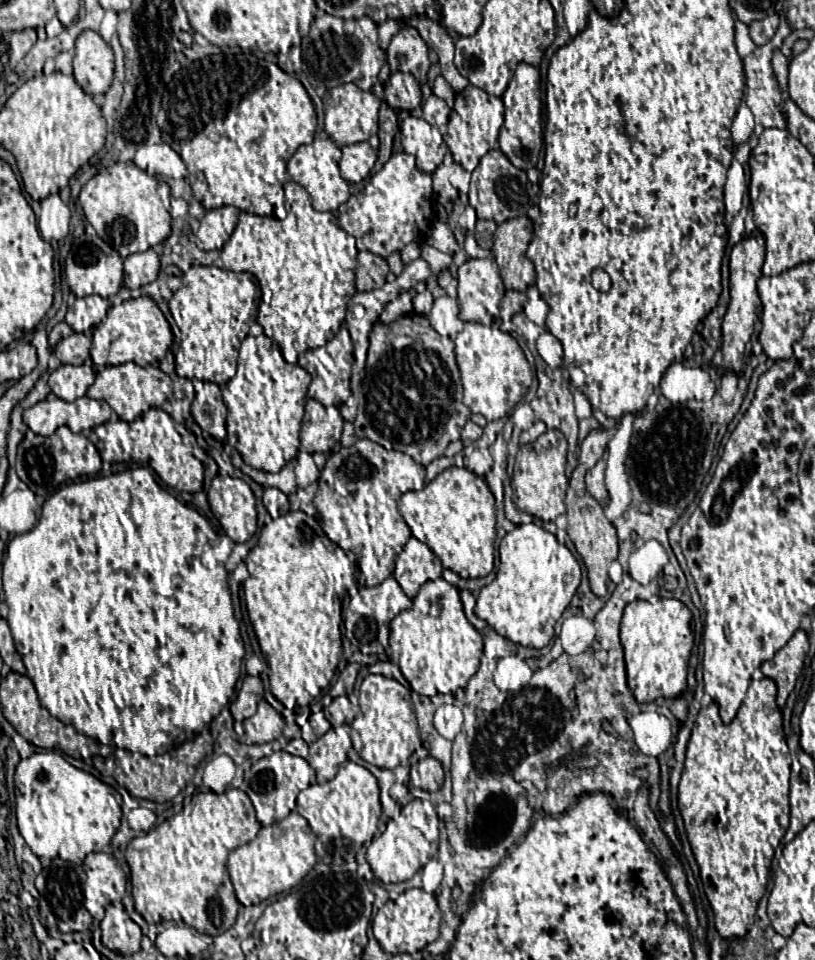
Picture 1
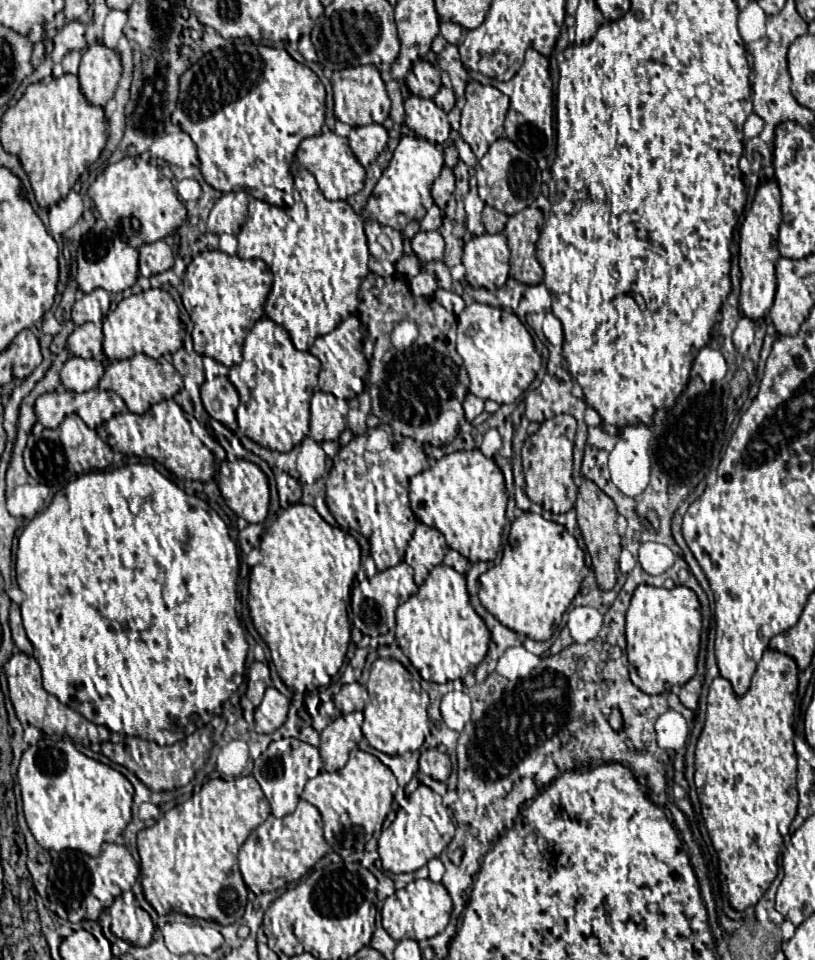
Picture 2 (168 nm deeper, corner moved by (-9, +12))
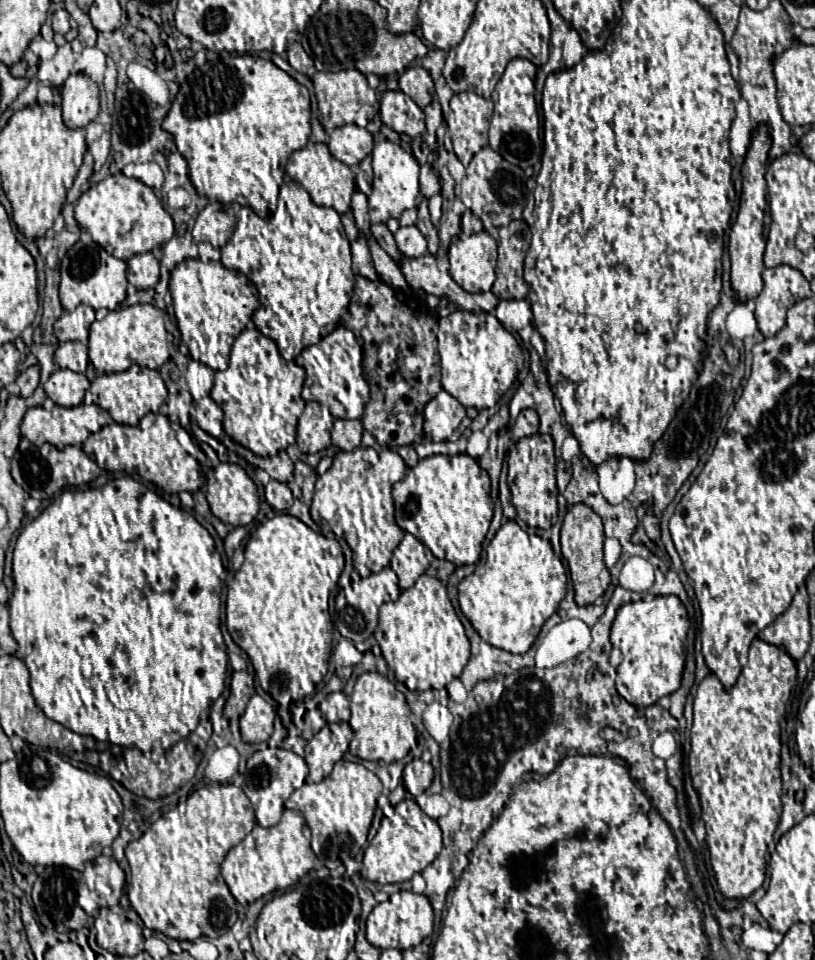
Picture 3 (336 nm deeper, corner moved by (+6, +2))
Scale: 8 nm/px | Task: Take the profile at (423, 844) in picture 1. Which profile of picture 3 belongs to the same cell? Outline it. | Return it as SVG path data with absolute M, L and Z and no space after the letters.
M413 799L397 804L394 811L393 819L382 819L379 831L363 857L365 879L381 885L409 881L415 873L421 873L443 848L442 831L437 821L429 818Z

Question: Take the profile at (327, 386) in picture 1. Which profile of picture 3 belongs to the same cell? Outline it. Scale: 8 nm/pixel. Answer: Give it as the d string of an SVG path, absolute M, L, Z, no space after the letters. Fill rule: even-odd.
M345 327L335 329L311 349L303 349L295 363L303 365L309 371L301 393L306 402L315 401L327 405L335 419L359 419L363 415L363 407L369 401L369 383L363 377L361 345L351 331L347 331ZM331 347L335 349L333 357L329 357Z

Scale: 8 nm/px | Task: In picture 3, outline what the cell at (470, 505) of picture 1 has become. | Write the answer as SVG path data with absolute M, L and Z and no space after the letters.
M467 453L425 457L393 485L395 521L403 531L409 531L429 547L437 559L471 565L481 555L481 543L493 517L489 487L487 471Z

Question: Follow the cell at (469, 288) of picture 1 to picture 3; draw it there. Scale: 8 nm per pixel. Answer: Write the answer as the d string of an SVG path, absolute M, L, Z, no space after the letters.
M487 233L453 237L449 245L449 273L467 293L489 291L495 281L497 241Z

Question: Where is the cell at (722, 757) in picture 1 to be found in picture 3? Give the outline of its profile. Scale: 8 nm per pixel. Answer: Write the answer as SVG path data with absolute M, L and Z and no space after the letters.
M757 637L749 647L749 663L743 667L737 683L729 691L723 689L723 685L719 685L719 679L711 673L699 683L695 695L689 769L693 785L701 799L701 817L707 829L711 865L721 893L729 899L749 897L755 889L761 887L765 879L765 855L768 854L766 839L773 839L782 812L780 722L781 717L785 715L785 703L791 697L795 681L797 663L789 657L789 653Z

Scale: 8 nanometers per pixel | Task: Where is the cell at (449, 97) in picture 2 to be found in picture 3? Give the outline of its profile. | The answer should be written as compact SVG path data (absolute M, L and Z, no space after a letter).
M433 99L433 101L431 101L431 105L423 111L425 114L425 123L427 123L427 131L429 131L429 135L435 135L437 127L439 127L439 125L441 125L441 121L443 121L439 101L437 101L437 99Z

